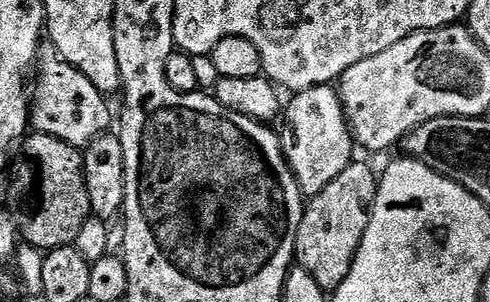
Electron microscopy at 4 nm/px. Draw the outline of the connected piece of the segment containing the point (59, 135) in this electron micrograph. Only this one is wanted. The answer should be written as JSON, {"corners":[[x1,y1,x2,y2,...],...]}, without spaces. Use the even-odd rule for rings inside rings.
{"corners":[[51,43,42,44,35,66,35,78,37,82,31,85,31,125,38,133,46,133,55,139,63,139,63,143,71,143,71,147,84,150,96,137,102,137,110,132,109,105,106,94,99,92,95,83,83,75,71,63,67,63,57,54,57,48]]}

